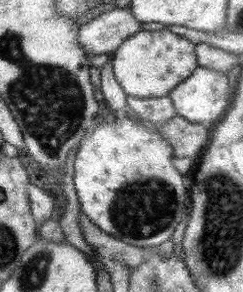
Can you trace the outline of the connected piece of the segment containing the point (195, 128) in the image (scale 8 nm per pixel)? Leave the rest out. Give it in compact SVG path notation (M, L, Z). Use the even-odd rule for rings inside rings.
M182 116L173 118L156 125L159 135L172 147L175 157L190 158L199 156L210 140L209 125L189 122Z

